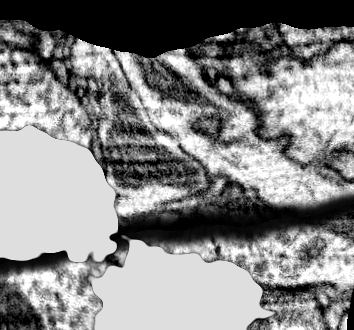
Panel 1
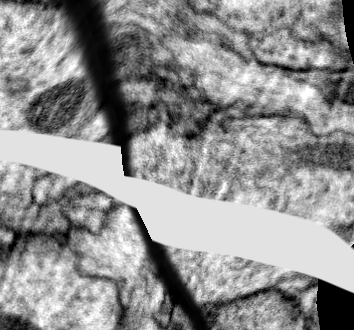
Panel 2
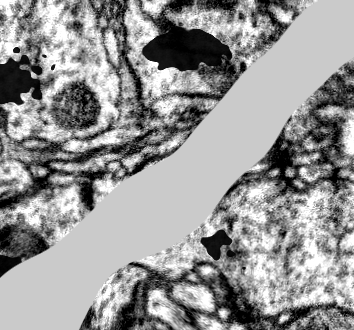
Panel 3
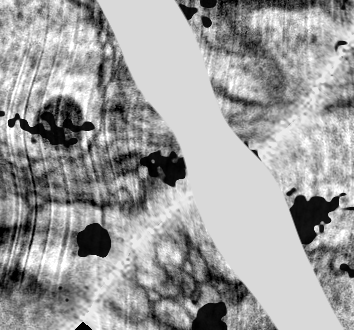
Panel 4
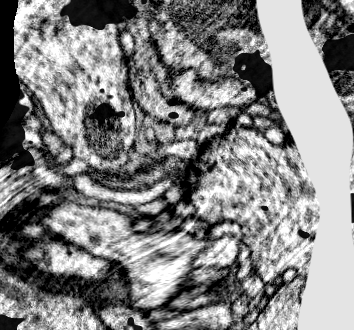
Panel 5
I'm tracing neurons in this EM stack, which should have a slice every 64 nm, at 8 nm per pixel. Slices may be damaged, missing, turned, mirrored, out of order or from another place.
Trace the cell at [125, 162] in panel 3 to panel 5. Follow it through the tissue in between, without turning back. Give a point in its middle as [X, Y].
[85, 186]

